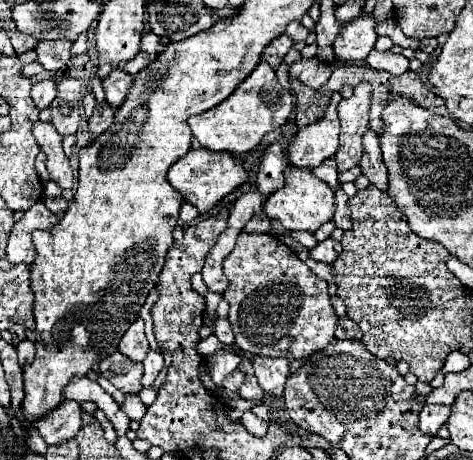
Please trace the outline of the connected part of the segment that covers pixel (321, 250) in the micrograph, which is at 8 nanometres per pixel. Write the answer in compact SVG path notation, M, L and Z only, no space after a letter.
M327 238L325 242L319 242L315 248L309 250L309 256L313 260L325 262L325 264L333 264L341 254L341 242L335 242L333 238Z

